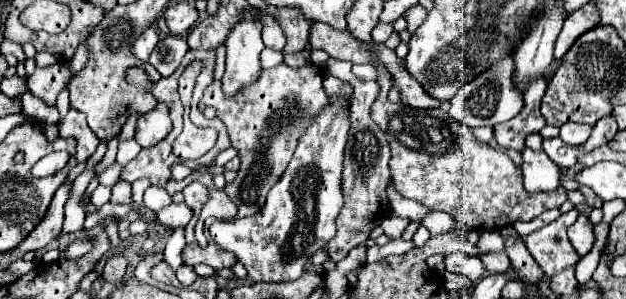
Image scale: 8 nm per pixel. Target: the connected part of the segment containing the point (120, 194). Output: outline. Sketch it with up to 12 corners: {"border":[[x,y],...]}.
{"border":[[117,181],[111,203],[131,203],[131,183]]}

